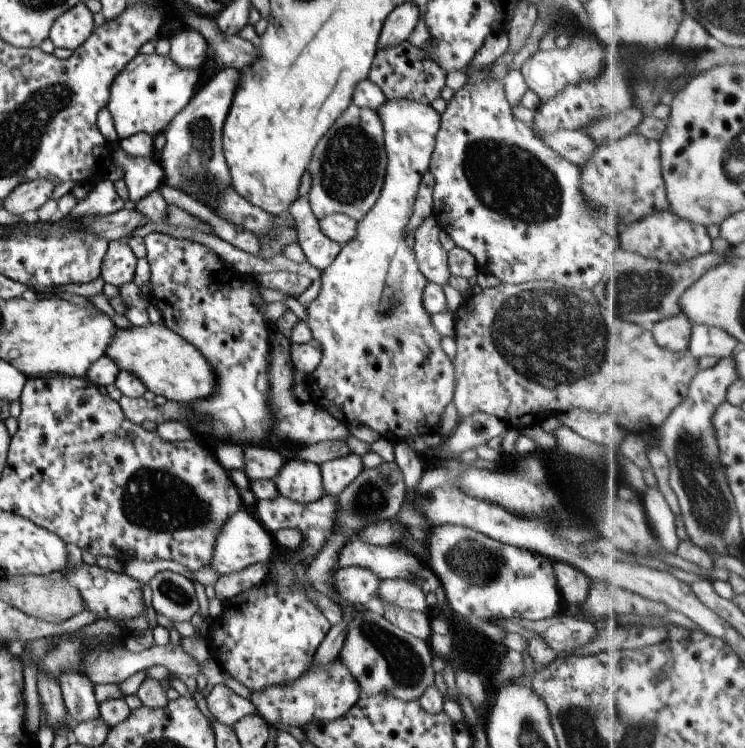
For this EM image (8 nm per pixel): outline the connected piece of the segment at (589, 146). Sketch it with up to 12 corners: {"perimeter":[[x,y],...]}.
{"perimeter":[[585,131],[538,136],[577,167],[590,162],[598,145]]}

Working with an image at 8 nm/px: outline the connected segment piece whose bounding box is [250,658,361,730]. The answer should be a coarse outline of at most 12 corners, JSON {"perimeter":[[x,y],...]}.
{"perimeter":[[340,659],[250,696],[273,728],[342,718],[361,697]]}

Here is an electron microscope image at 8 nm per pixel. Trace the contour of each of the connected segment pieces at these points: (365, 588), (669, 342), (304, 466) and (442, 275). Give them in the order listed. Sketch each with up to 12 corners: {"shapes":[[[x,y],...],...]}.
{"shapes":[[[342,567],[334,572],[336,594],[366,604],[378,594],[373,570]],[[684,311],[653,328],[668,350],[691,350],[695,324]],[[287,459],[279,494],[308,504],[324,496],[321,468]],[[430,214],[415,230],[413,251],[426,280],[443,285],[451,272]]]}

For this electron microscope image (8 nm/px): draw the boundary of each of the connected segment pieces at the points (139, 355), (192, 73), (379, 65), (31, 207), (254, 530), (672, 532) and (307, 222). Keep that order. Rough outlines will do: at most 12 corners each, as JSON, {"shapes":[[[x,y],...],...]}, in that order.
{"shapes":[[[163,324],[117,328],[104,356],[155,396],[190,404],[212,365]],[[137,54],[106,108],[119,140],[154,138],[192,100],[201,70]],[[405,41],[377,51],[368,80],[387,100],[431,105],[446,70]],[[33,180],[17,186],[2,208],[18,218],[34,216],[56,184]],[[242,507],[216,534],[210,568],[220,575],[269,564],[272,534]],[[659,486],[643,503],[651,526],[668,551],[677,553],[681,540],[676,514]],[[310,196],[288,212],[308,263],[326,270],[341,245],[324,236]]]}

